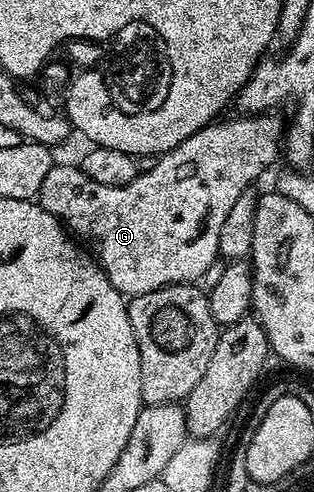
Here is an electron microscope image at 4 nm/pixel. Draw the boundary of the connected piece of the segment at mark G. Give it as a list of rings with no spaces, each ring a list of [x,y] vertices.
[[[263,111],[257,115],[238,115],[235,121],[226,121],[223,125],[218,125],[219,123],[208,124],[200,131],[196,131],[196,135],[184,139],[184,143],[172,147],[172,151],[161,154],[151,164],[155,165],[147,173],[146,170],[139,172],[138,177],[132,179],[132,183],[128,183],[124,187],[107,187],[105,183],[95,183],[92,179],[88,179],[88,175],[84,175],[84,171],[77,164],[62,165],[62,163],[55,163],[48,171],[48,176],[44,179],[43,185],[40,186],[36,200],[44,211],[48,211],[56,220],[62,222],[63,226],[89,250],[94,260],[101,265],[108,275],[112,287],[116,287],[116,291],[120,291],[123,297],[127,299],[139,297],[148,291],[156,291],[165,285],[188,285],[201,282],[201,277],[213,267],[214,261],[219,260],[220,231],[224,227],[224,219],[228,216],[228,211],[232,211],[236,199],[240,199],[240,195],[247,193],[251,188],[250,184],[283,152],[284,134],[288,125],[284,117],[282,121],[280,114],[281,112],[278,111]]]

